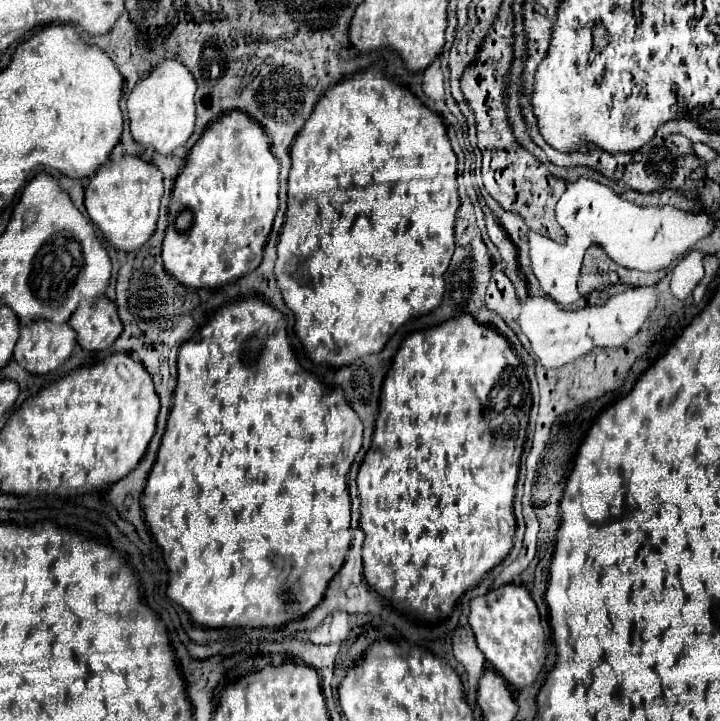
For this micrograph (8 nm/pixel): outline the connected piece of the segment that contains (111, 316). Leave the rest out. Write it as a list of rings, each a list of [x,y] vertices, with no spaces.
[[[101,296],[95,304],[83,302],[71,316],[69,324],[77,332],[77,344],[89,352],[109,348],[123,332],[117,308],[105,296]]]

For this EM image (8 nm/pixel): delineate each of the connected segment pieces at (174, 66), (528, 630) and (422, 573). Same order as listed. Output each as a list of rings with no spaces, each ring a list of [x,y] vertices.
[[[165,60],[157,64],[149,76],[139,80],[127,100],[127,112],[131,120],[131,136],[143,148],[153,148],[163,156],[171,156],[181,148],[195,130],[195,80],[183,64],[177,60]]]
[[[505,584],[501,588],[489,590],[485,596],[471,600],[469,624],[477,638],[479,650],[485,654],[487,662],[515,688],[525,688],[535,682],[537,674],[543,670],[549,650],[547,638],[541,626],[539,610],[525,586]]]
[[[473,318],[469,322],[467,320],[443,322],[429,330],[415,332],[401,342],[401,348],[395,354],[391,370],[387,372],[385,384],[383,384],[373,442],[371,442],[371,448],[367,450],[367,456],[363,458],[363,464],[357,476],[357,486],[359,486],[359,496],[361,496],[361,528],[365,532],[363,578],[375,592],[379,592],[385,600],[389,600],[401,614],[413,620],[429,622],[429,624],[437,624],[449,618],[455,602],[467,590],[475,588],[477,582],[509,554],[513,546],[513,534],[515,534],[515,516],[513,516],[515,482],[517,482],[523,444],[527,438],[529,410],[531,410],[531,392],[529,392],[529,380],[525,382],[525,368],[515,356],[515,352],[511,350],[509,342],[491,326],[483,326],[475,322]]]

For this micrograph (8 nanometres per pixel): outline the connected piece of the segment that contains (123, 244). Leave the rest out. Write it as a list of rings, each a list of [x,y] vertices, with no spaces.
[[[123,156],[121,160],[111,160],[105,164],[95,176],[89,178],[89,184],[85,188],[85,208],[88,217],[91,218],[94,226],[97,226],[103,234],[103,238],[117,250],[121,252],[131,252],[141,248],[155,232],[157,218],[159,218],[159,200],[163,196],[163,174],[155,164],[145,162],[135,156]]]

